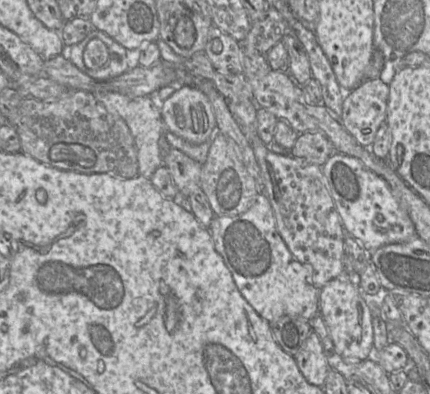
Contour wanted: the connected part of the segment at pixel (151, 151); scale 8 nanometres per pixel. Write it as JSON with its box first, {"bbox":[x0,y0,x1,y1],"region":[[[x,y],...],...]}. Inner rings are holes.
{"bbox":[93,92,166,179],"region":[[[117,92],[93,93],[96,100],[113,115],[119,116],[127,124],[137,149],[139,165],[138,175],[150,179],[156,169],[163,163],[163,157],[159,146],[159,139],[166,129],[163,123],[160,109],[150,96],[129,96]]]}

